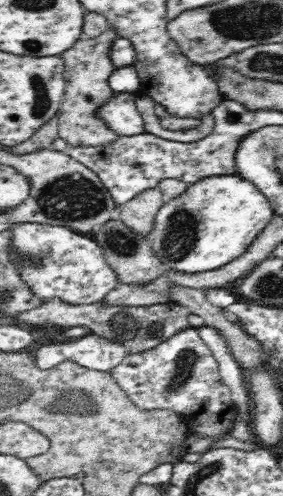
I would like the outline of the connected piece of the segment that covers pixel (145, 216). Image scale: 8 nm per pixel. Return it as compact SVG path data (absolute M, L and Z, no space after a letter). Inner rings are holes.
M157 187L144 190L119 206L120 221L135 234L146 236L153 230L156 214L165 203L162 192Z

